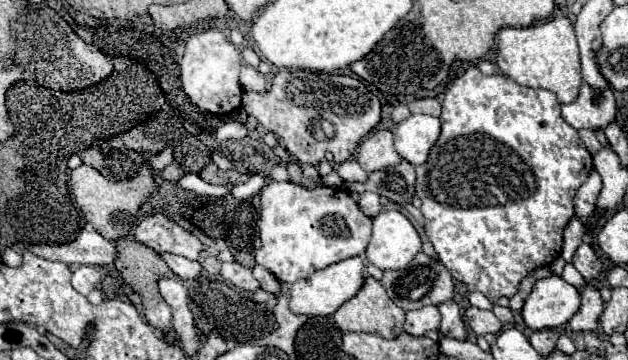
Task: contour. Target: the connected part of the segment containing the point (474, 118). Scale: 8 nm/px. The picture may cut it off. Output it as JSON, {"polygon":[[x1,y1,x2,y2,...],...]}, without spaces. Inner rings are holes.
{"polygon":[[471,66,463,76,459,76,447,90,443,98,443,112,441,112,441,122,443,130,433,146,429,160,421,166,417,166,417,184,415,192,423,200,421,212,425,216,425,234,429,236,431,244,435,246,435,252,439,260,447,266,451,276,463,284,467,284,469,290,479,290,485,294,491,302,497,298,513,298,519,290,519,284,525,276,529,276,535,268,541,266,551,266,555,258,561,254,561,244,563,244,563,230,565,224,575,216,573,212,573,198,577,188,587,180,589,172,593,170,593,160,591,154,587,152,585,144,581,142,579,134,575,128,571,128,563,118,561,118,561,104,557,102,555,94,549,90,533,90,519,86,515,80,503,76,503,74,491,74,485,76,477,66]]}

